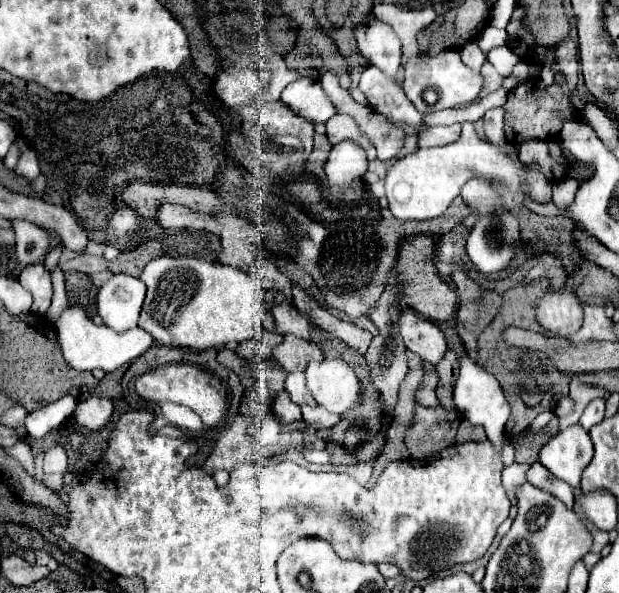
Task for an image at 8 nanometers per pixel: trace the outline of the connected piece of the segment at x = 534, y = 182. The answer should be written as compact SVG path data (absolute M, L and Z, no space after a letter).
M539 166L527 171L527 186L529 187L530 198L533 201L537 201L541 205L547 205L551 201L551 185L541 175Z

